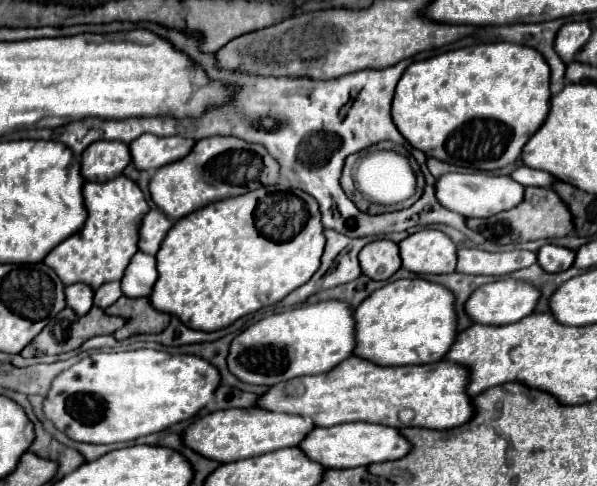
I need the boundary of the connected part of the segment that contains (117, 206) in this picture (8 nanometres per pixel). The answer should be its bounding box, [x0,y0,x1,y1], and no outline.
[44,176,150,290]

